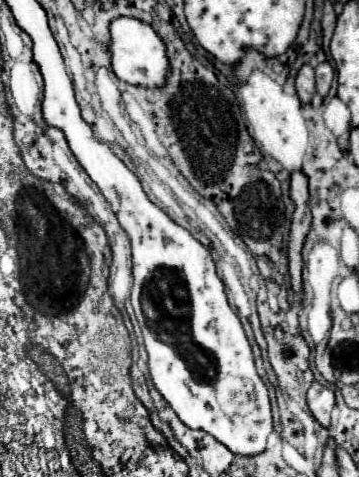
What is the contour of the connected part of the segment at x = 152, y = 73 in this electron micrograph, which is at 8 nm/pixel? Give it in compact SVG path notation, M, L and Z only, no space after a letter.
M117 17L109 25L109 33L111 33L109 45L111 69L121 81L141 87L161 87L165 83L165 77L169 73L165 45L147 23L133 17Z

